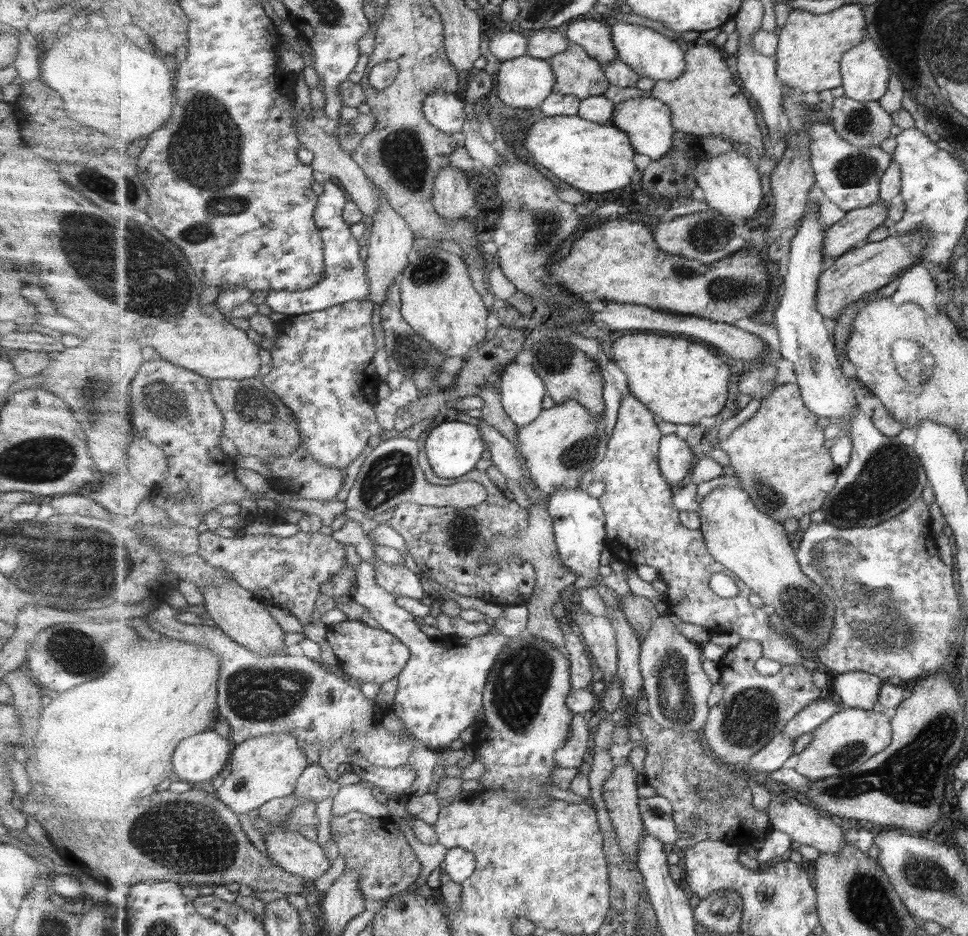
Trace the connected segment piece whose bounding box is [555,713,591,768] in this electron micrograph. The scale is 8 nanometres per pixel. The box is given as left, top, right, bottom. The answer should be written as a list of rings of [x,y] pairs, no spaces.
[[[583,713],[573,716],[573,736],[565,742],[565,746],[557,748],[557,766],[563,768],[582,767],[585,754],[589,750],[589,724],[583,718]]]

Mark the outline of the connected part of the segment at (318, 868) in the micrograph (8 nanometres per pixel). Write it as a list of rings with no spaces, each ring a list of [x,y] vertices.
[[[277,828],[275,832],[263,837],[269,858],[286,872],[301,876],[312,882],[325,876],[331,868],[331,859],[317,841],[300,832],[289,832]]]

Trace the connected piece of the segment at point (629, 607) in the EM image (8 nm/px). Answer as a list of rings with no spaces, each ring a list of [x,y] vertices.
[[[632,592],[629,596],[623,596],[621,607],[639,634],[639,641],[643,644],[645,637],[649,635],[649,631],[653,627],[653,621],[662,616],[657,613],[658,603],[654,599]]]

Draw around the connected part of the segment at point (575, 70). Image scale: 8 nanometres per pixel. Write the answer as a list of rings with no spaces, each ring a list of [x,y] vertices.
[[[570,43],[570,48],[548,62],[557,76],[555,90],[561,94],[585,100],[604,95],[611,87],[604,66],[578,44]]]

